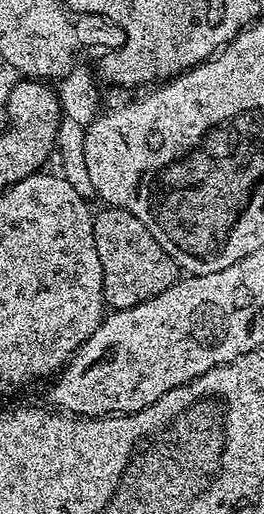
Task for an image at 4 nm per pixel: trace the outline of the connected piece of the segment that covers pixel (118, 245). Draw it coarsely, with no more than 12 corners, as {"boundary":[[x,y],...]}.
{"boundary":[[121,207],[94,214],[112,310],[177,282],[177,262]]}

